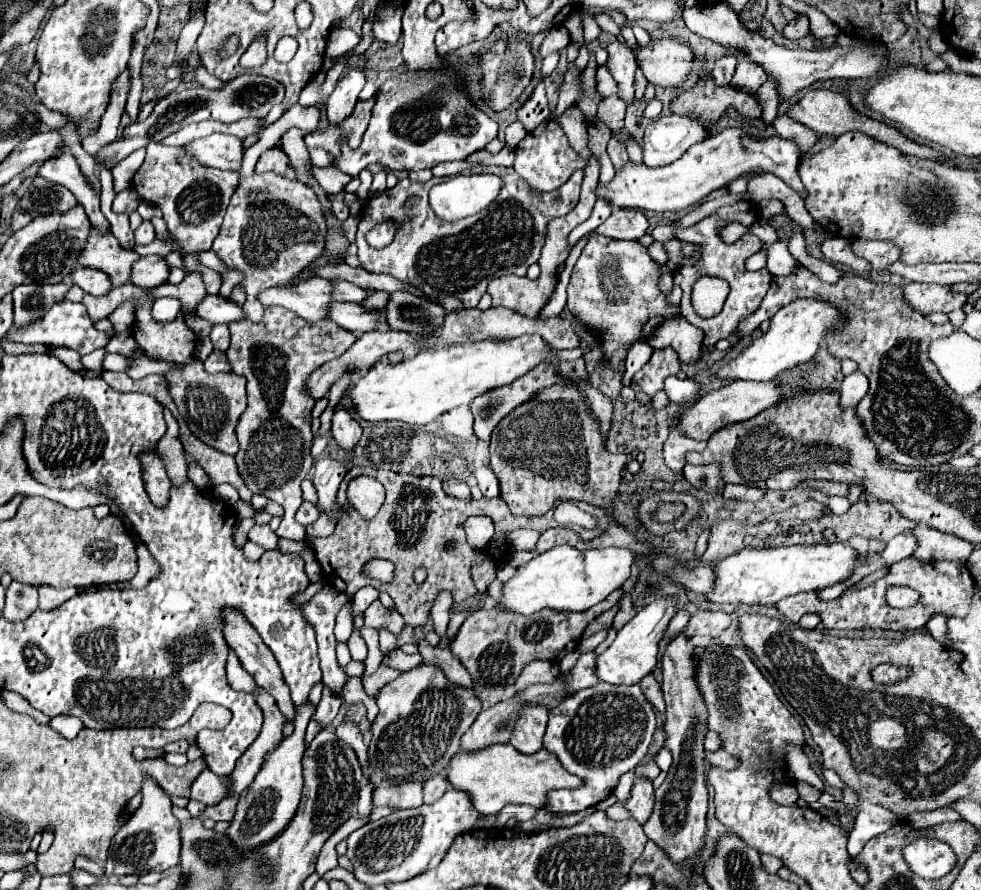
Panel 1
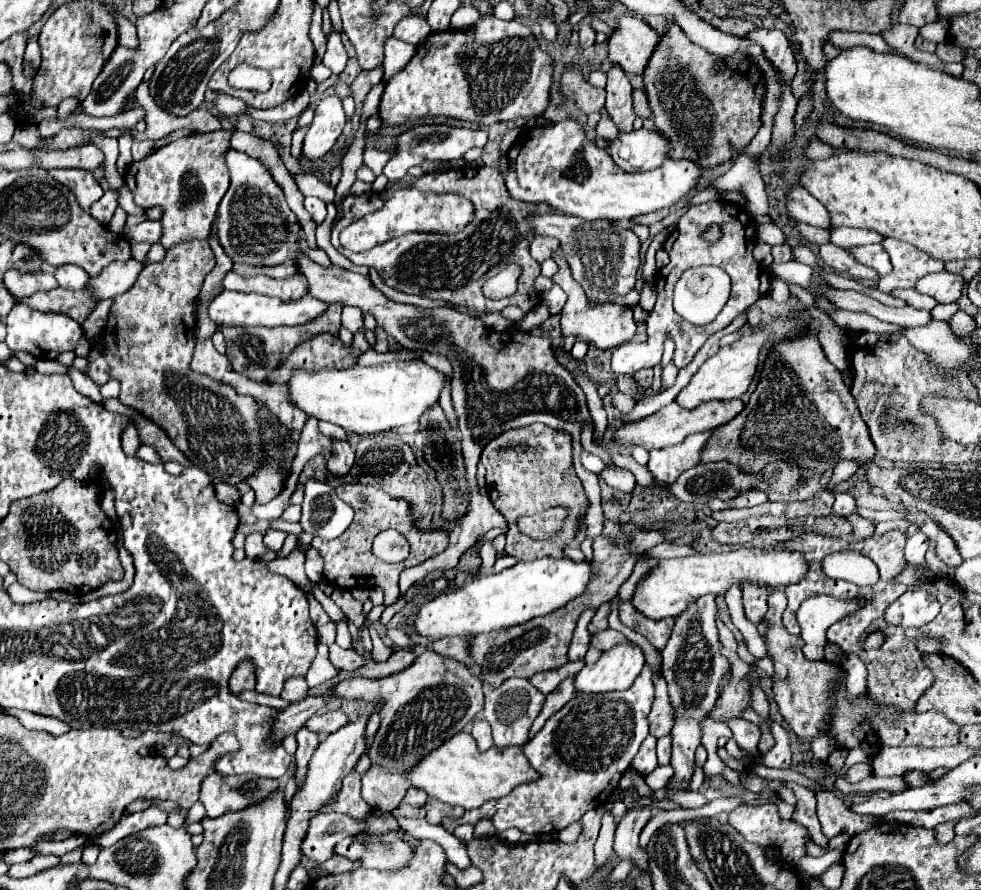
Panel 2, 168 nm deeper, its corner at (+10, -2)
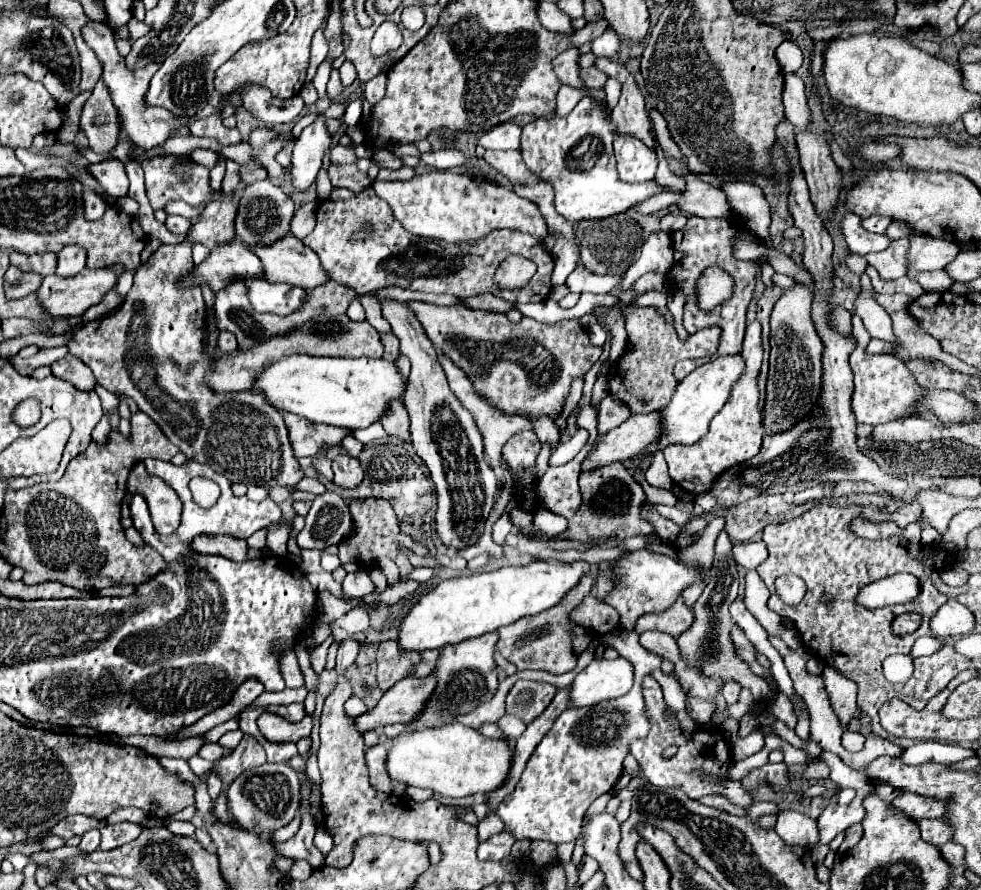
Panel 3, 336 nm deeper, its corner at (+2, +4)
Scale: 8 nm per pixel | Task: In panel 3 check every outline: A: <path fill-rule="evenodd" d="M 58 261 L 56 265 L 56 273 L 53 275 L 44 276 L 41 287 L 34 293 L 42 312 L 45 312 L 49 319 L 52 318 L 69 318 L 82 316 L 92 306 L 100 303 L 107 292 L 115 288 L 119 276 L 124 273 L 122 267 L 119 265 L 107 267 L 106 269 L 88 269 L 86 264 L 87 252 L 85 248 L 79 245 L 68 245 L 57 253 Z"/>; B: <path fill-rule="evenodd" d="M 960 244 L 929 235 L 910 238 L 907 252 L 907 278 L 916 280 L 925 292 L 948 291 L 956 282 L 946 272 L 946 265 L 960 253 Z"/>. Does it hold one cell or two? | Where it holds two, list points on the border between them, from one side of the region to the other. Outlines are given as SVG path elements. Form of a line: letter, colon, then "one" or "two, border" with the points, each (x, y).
A: two, border (86, 266), (71, 276), (55, 274)
B: two, border (945, 268), (920, 271), (915, 276), (916, 279)

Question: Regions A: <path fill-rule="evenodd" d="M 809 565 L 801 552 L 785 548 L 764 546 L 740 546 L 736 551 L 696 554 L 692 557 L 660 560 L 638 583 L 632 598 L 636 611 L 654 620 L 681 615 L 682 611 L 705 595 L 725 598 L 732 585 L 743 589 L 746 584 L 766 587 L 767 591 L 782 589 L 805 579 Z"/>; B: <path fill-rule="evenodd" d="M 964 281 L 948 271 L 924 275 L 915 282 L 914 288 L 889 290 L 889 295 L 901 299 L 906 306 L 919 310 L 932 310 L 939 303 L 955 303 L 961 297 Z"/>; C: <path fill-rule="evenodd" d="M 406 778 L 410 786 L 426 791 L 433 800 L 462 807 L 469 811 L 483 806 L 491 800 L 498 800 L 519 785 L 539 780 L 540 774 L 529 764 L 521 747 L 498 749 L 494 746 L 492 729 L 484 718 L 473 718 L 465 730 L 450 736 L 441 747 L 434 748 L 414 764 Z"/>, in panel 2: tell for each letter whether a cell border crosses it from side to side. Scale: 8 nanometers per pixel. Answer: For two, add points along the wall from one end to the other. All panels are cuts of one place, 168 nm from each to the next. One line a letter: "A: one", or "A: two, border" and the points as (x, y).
A: one
B: two, border (913, 288), (930, 296), (937, 303)
C: two, border (465, 731), (470, 734), (480, 749), (493, 746)

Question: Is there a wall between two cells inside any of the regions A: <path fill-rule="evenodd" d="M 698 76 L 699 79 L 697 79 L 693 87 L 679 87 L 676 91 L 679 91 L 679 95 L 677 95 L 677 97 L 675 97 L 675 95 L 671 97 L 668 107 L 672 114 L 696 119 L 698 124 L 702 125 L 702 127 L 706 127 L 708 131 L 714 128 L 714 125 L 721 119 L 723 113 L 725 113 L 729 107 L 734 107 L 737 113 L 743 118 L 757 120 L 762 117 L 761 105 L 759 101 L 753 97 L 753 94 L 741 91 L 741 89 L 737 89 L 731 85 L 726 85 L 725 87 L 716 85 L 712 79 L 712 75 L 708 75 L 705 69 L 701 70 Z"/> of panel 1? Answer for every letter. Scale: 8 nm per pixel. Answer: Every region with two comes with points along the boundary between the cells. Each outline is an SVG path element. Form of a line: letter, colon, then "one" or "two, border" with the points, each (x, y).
A: one

